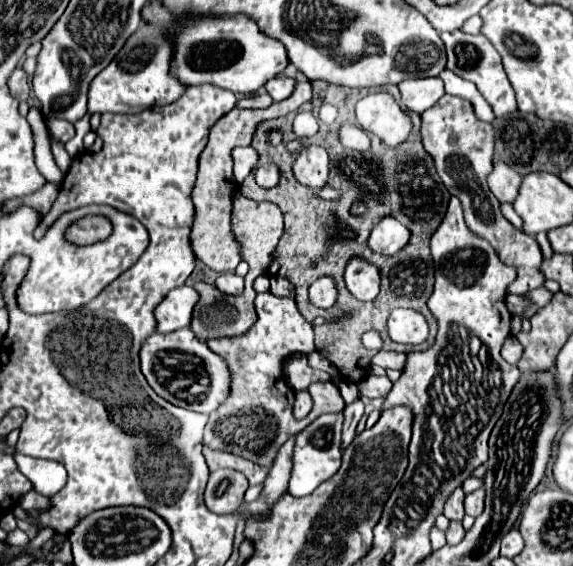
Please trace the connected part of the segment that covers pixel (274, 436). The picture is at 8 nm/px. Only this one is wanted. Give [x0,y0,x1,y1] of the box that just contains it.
[205,292,345,468]

